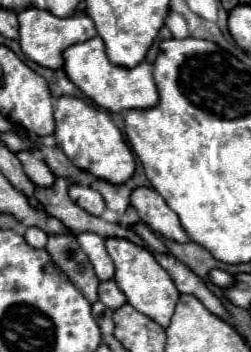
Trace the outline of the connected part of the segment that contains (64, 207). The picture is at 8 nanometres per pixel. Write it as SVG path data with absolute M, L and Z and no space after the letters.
M58 177L56 183L48 189L40 189L36 187L36 197L40 197L40 201L44 201L44 209L48 209L48 215L56 217L58 221L62 221L62 225L72 231L74 235L80 235L84 231L92 231L100 237L124 237L136 245L146 247L146 243L130 229L130 227L122 227L120 223L108 223L102 217L90 215L88 211L80 209L70 197L68 197L68 183L64 185L64 179Z

